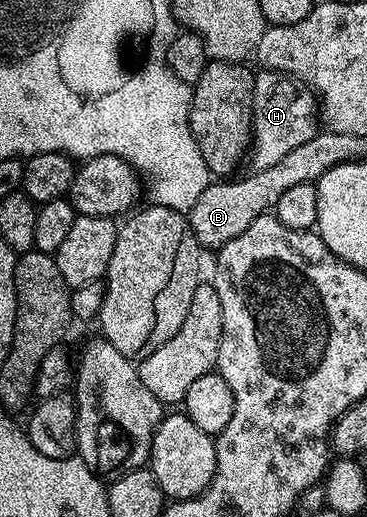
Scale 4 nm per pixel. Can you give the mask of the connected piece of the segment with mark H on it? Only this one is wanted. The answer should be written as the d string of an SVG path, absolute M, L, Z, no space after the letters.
M264 73L256 75L256 90L252 92L252 138L254 142L250 147L250 159L252 155L251 170L253 172L270 169L270 165L278 165L278 161L282 161L282 157L286 157L290 149L298 149L298 145L306 145L306 141L310 141L318 134L318 126L316 127L316 119L318 123L317 96L291 78L277 78L272 73L264 74L268 76L262 74Z

